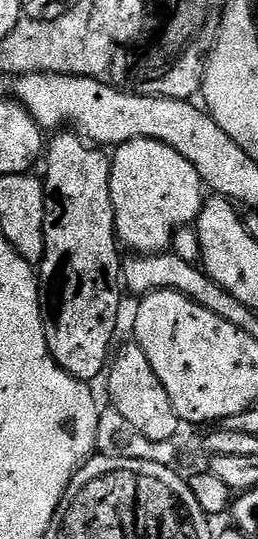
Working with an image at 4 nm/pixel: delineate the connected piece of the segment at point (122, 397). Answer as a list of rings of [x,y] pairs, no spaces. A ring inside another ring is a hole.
[[[129,344],[118,354],[116,351],[107,367],[108,378],[109,398],[128,429],[153,442],[172,442],[177,438],[177,429],[182,429],[183,423],[174,414],[171,396],[167,396],[167,388],[163,388],[159,376],[155,376],[155,368],[151,368],[151,360],[147,360],[147,352],[143,352],[143,348]]]

